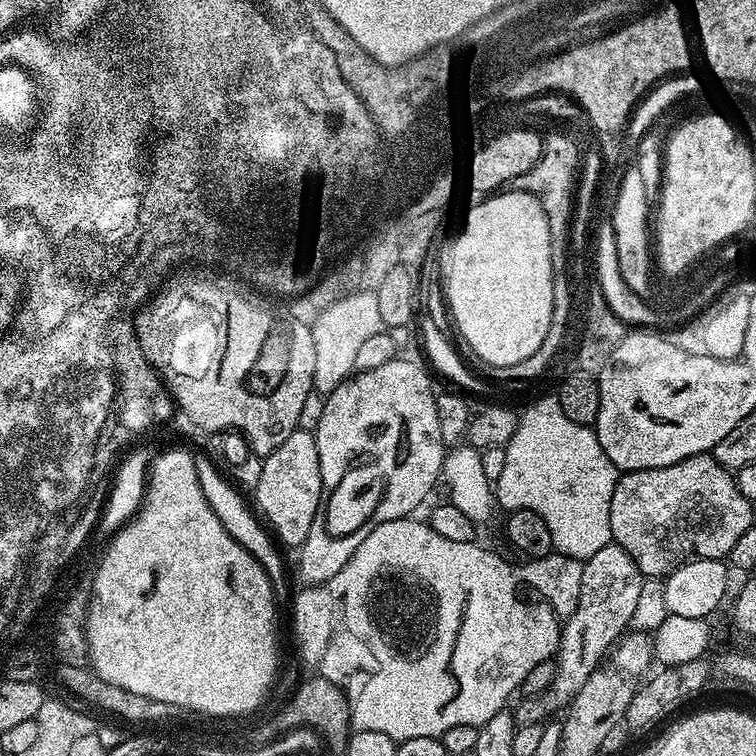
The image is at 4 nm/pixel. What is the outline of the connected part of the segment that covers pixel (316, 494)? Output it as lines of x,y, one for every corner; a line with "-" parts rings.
298,430
290,434
290,438
286,438
278,450
263,457
258,468
254,495
257,504
255,507
262,516
264,511
263,519
270,525
275,539
281,545
302,546
306,542
310,530
317,523
324,499
322,470
318,466
318,446
313,433

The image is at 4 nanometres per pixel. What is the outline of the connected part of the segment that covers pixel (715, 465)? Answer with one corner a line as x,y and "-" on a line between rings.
710,454
691,456
682,462
674,462
670,466
623,473
614,486
614,498
610,498
610,530
612,531
614,543
634,560
643,577
667,578
674,569
680,568
688,560
697,558
702,560
724,560
727,558
730,550
734,550
734,542
738,542
738,538
742,538
742,534
746,534
746,530
753,528
752,508
754,508
753,501
744,497
742,490
738,490
736,477
729,469
723,468

